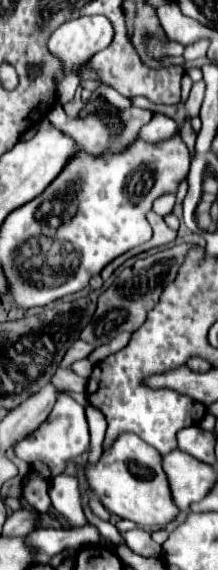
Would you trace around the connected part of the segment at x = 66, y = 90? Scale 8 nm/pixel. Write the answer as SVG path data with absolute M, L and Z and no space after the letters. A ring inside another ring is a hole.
M81 16L75 20L67 20L65 24L61 24L47 40L47 50L61 60L63 64L63 78L57 82L57 100L61 104L69 102L77 90L77 86L83 80L83 70L89 64L89 60L93 58L93 54L97 54L99 50L107 48L113 40L113 26L109 22L109 18L105 16Z

